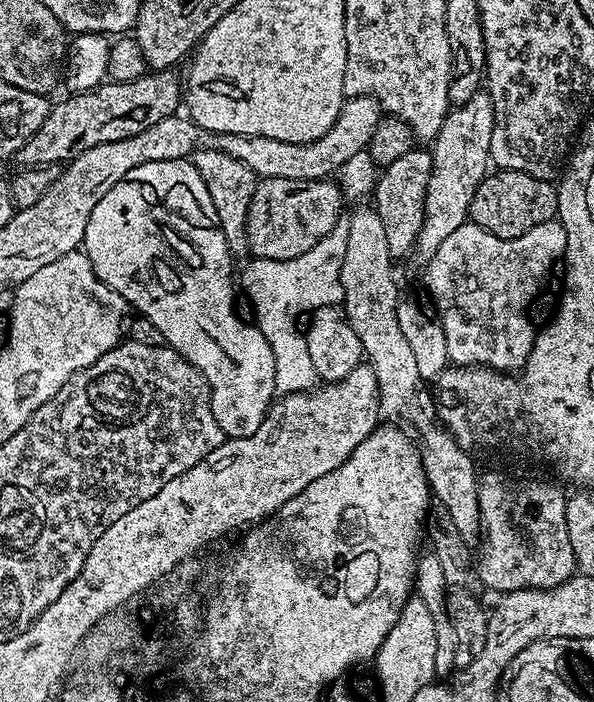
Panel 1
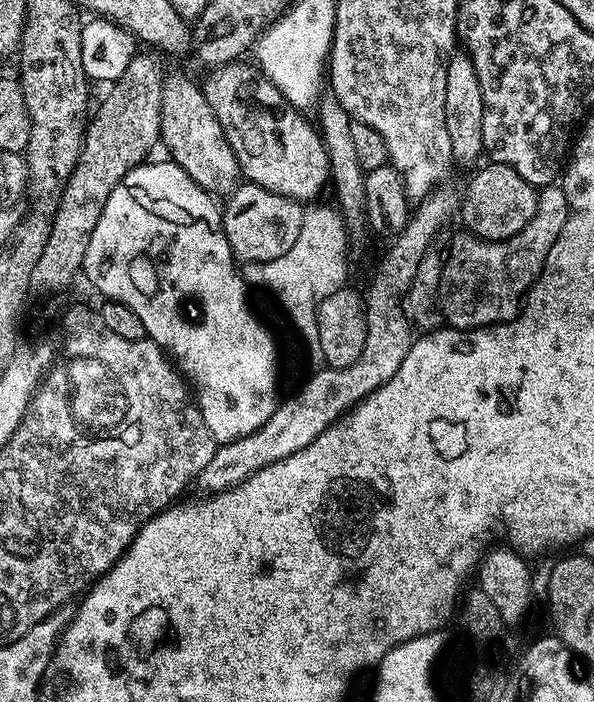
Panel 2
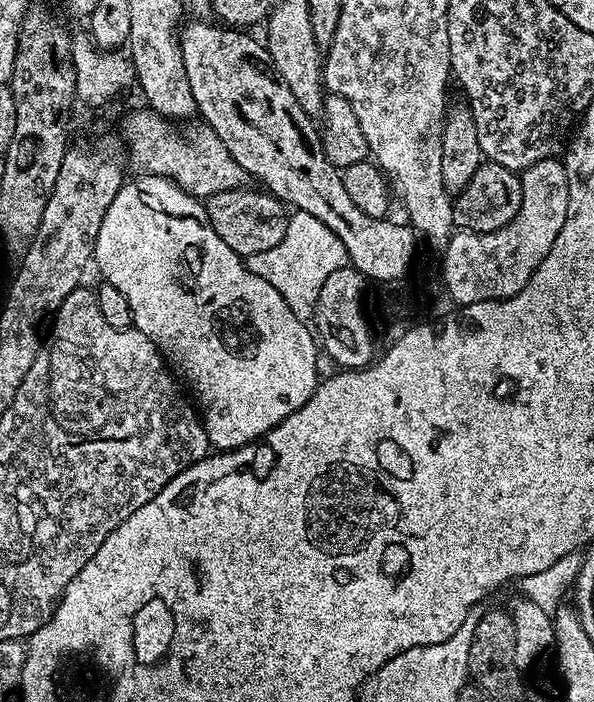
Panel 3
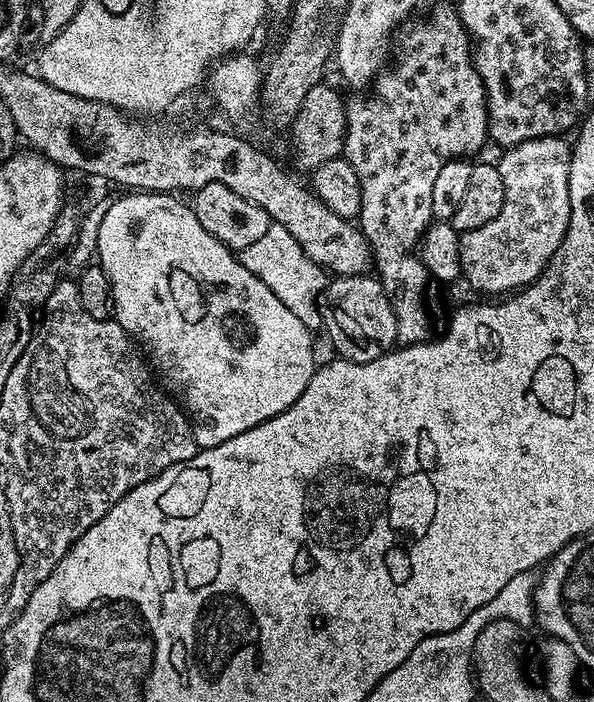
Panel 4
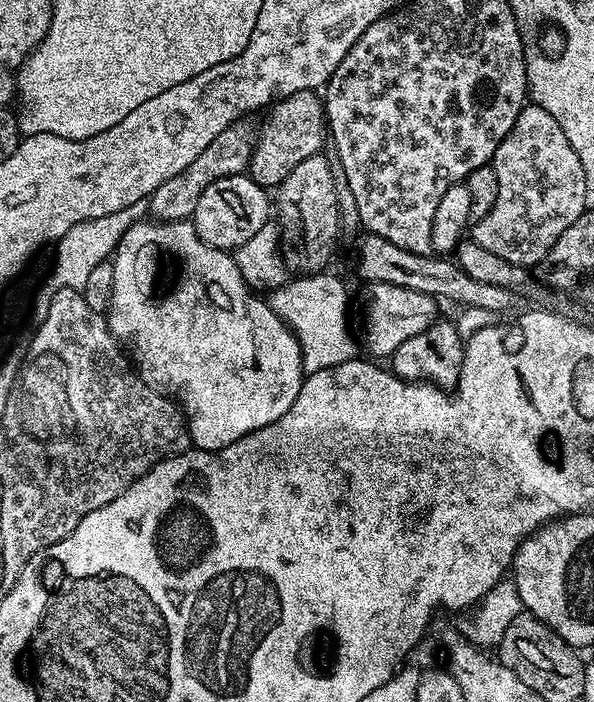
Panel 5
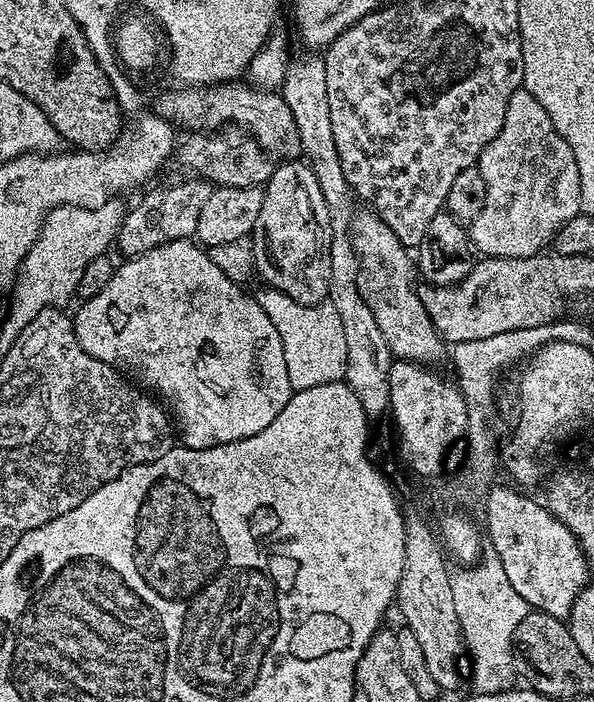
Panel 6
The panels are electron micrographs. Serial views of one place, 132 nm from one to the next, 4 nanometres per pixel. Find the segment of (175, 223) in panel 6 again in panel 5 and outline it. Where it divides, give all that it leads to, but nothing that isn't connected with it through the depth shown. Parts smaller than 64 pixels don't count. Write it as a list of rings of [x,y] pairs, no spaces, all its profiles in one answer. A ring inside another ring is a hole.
[[[241,118],[235,120],[230,126],[226,126],[226,130],[222,130],[222,134],[218,134],[214,138],[214,142],[210,142],[210,146],[206,146],[206,150],[202,150],[202,154],[198,154],[198,158],[194,158],[194,162],[190,162],[190,166],[186,166],[186,170],[182,170],[182,174],[174,174],[174,178],[162,182],[162,186],[158,186],[158,190],[154,190],[152,195],[147,197],[147,207],[156,215],[153,217],[157,221],[188,220],[194,206],[198,206],[198,198],[202,194],[202,190],[206,190],[206,186],[210,186],[210,182],[250,164],[254,128],[251,128],[247,124],[248,122],[247,119]]]

